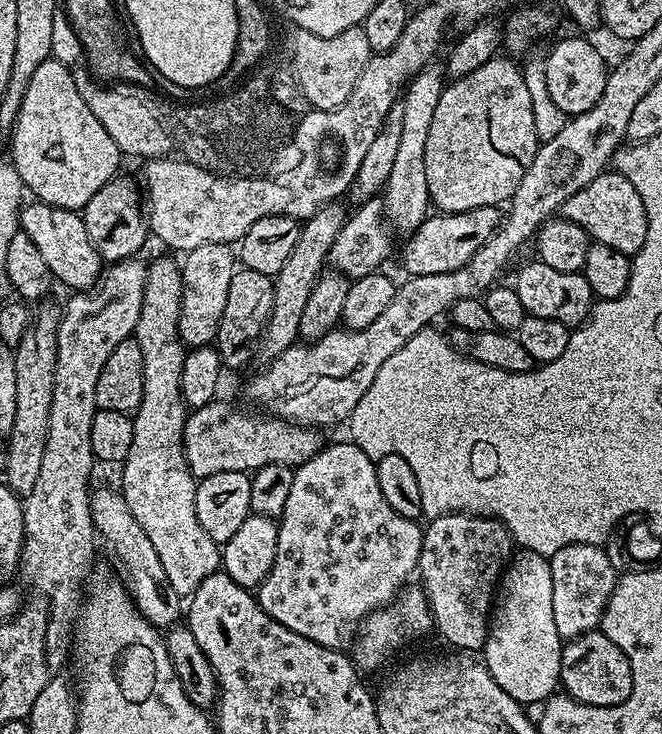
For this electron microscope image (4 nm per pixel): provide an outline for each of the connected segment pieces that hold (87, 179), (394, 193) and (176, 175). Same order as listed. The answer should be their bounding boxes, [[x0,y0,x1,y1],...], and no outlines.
[[10,58,122,210],[382,62,446,234],[142,158,284,254]]

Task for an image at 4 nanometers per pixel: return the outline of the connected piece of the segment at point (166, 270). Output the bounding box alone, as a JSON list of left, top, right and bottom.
[122,260,222,598]

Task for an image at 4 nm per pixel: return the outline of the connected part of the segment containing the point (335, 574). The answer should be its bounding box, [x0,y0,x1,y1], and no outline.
[258,444,424,649]

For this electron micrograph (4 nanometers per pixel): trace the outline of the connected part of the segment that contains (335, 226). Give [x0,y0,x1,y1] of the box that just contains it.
[262,202,346,358]

